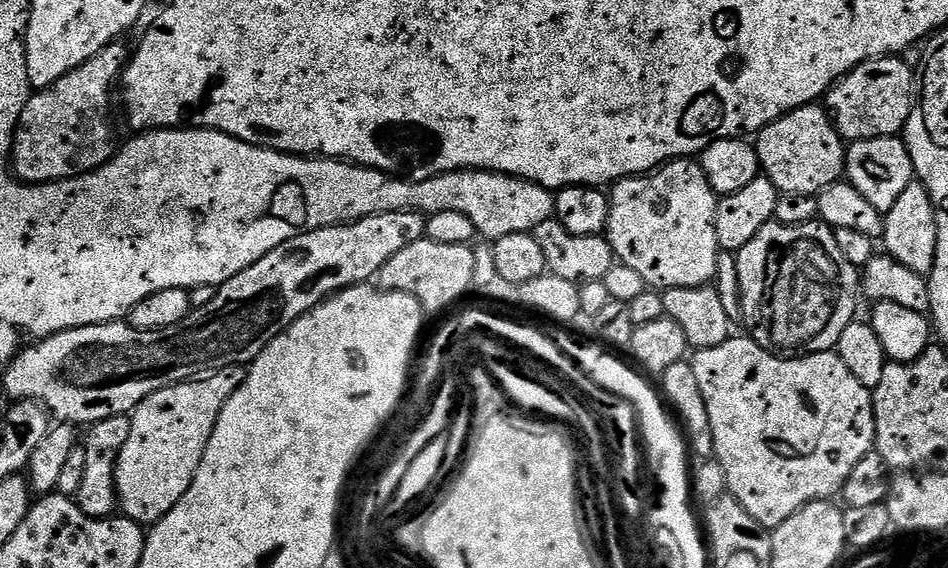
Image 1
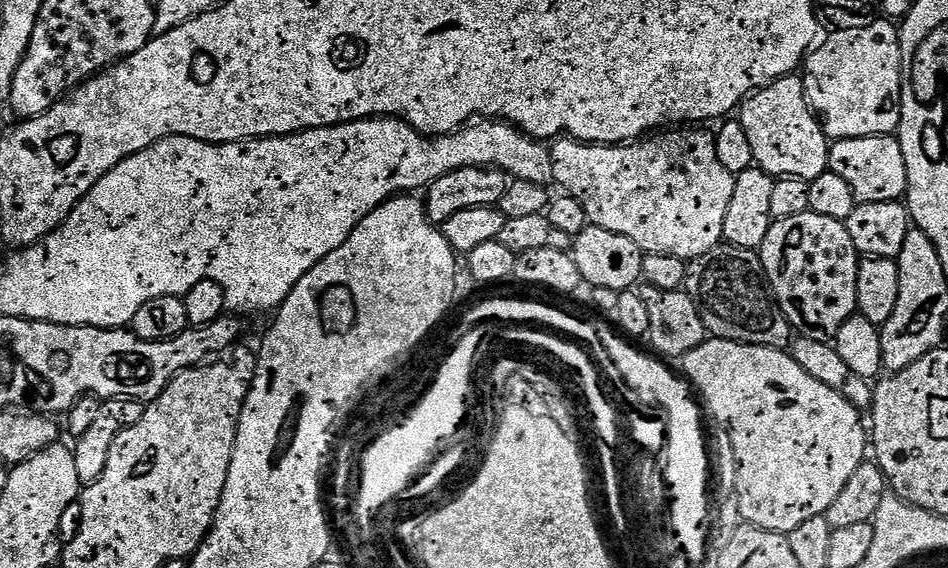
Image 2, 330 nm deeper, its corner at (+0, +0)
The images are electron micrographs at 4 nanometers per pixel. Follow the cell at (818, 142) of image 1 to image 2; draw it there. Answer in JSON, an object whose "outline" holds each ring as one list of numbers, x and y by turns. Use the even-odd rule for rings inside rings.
{"outline":[[793,74,767,84,765,88,758,88,738,109,738,119,742,130,746,130,746,138,750,138,750,150,754,150,754,161,762,171,773,178,793,176,809,182,819,178,829,171,828,153,830,141,824,135,823,127,812,111,812,105,804,94,804,82,799,75]]}

